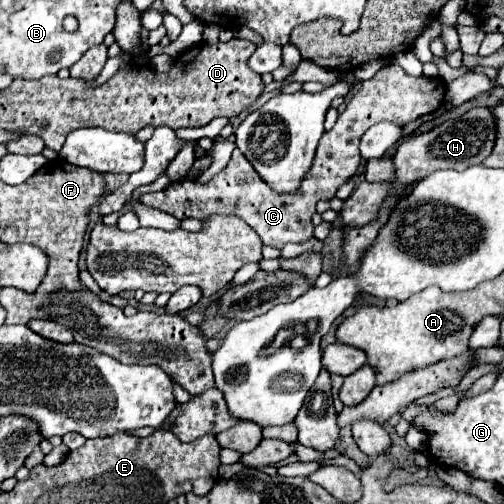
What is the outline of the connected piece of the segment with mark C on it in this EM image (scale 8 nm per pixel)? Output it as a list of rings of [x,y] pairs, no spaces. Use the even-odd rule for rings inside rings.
[[[395,64],[381,68],[371,80],[365,80],[361,84],[359,92],[347,102],[345,112],[339,114],[335,126],[321,136],[311,168],[301,180],[301,186],[291,194],[275,192],[265,180],[261,180],[261,176],[255,172],[243,152],[233,150],[227,168],[215,174],[209,182],[201,184],[197,182],[197,178],[181,178],[179,182],[171,182],[161,192],[143,194],[141,202],[151,208],[163,210],[179,220],[203,220],[209,214],[235,214],[259,234],[265,246],[279,250],[289,242],[307,242],[313,238],[311,216],[315,214],[315,204],[319,200],[331,200],[337,188],[355,174],[359,166],[359,140],[365,130],[381,120],[395,120],[407,124],[411,120],[417,120],[419,116],[431,114],[441,106],[445,90],[447,86],[441,78],[413,78],[407,76],[403,68]]]

